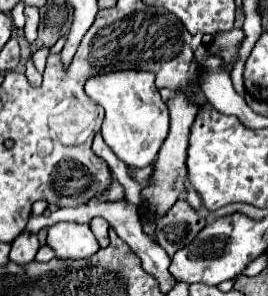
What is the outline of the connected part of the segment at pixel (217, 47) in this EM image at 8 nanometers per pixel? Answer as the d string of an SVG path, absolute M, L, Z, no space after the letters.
M234 28L234 32L226 32L226 34L216 34L214 42L210 44L210 52L218 52L218 56L224 58L224 62L228 64L228 68L232 68L236 56L238 56L238 48L240 42L244 38L244 32Z

